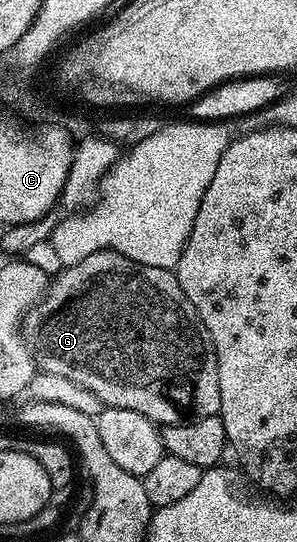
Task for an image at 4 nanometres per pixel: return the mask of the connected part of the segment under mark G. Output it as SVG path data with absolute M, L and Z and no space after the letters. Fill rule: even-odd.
M109 249L98 251L94 255L86 255L82 263L65 265L59 270L57 277L53 276L48 282L48 290L43 297L24 314L22 332L24 344L32 350L32 357L36 360L37 370L50 375L62 375L65 379L72 379L78 387L86 387L86 391L94 391L105 407L126 407L130 411L138 411L146 415L157 426L183 425L186 421L195 421L202 417L214 417L220 412L220 392L218 391L218 359L212 346L210 335L198 315L198 311L186 299L182 287L178 283L175 272L162 267L146 267L124 257L121 253L114 253Z

